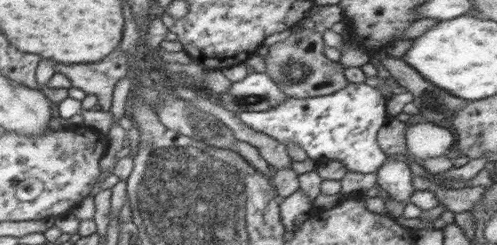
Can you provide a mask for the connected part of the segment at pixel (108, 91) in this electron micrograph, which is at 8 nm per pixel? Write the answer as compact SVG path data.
M118 47L93 63L64 64L56 63L56 74L64 74L71 80L71 86L80 88L87 95L98 95L98 109L109 111L112 105L116 83L129 77L128 53Z

